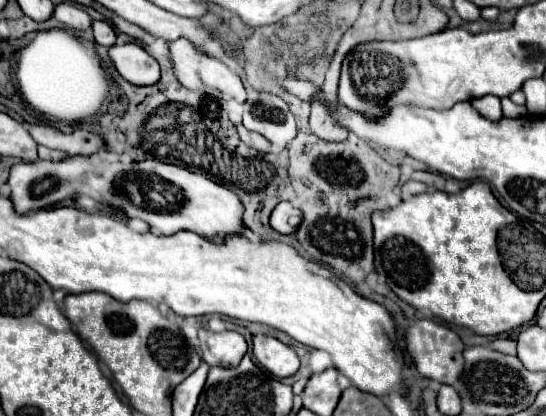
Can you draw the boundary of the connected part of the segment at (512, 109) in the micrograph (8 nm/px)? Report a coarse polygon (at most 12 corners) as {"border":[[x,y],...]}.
{"border":[[503,98],[503,114],[507,118],[527,116],[523,110],[513,104],[509,98]]}

